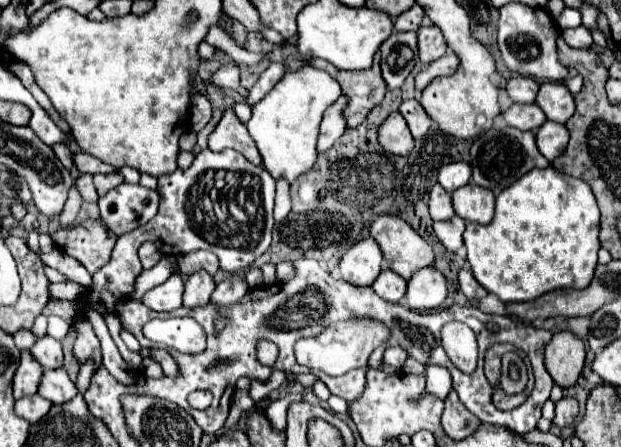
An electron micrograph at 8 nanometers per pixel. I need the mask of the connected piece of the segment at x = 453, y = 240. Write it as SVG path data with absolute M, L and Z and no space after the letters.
M453 217L447 221L439 221L433 223L433 229L439 237L439 241L449 249L449 251L457 251L463 245L463 231L465 231L465 221L461 217Z

